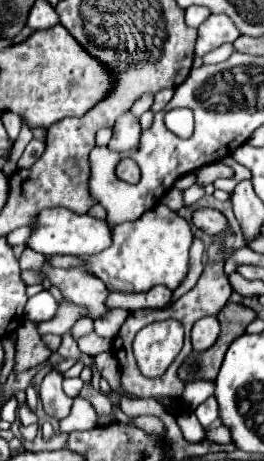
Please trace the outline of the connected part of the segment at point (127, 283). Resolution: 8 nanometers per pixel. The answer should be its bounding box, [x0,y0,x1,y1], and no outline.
[49,204,193,294]

